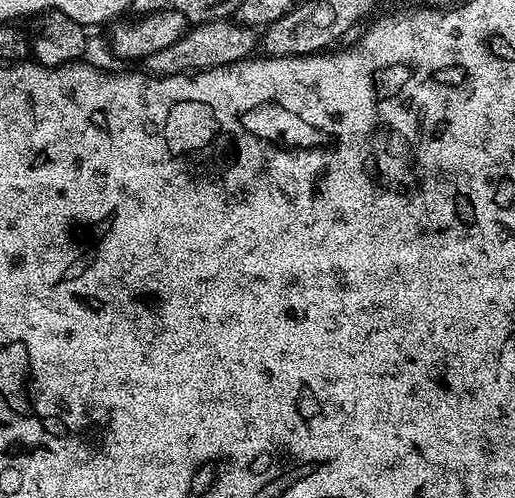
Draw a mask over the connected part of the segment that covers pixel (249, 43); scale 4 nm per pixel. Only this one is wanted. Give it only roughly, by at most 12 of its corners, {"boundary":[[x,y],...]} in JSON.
{"boundary":[[232,18],[189,27],[142,64],[178,76],[251,57],[257,29]]}

